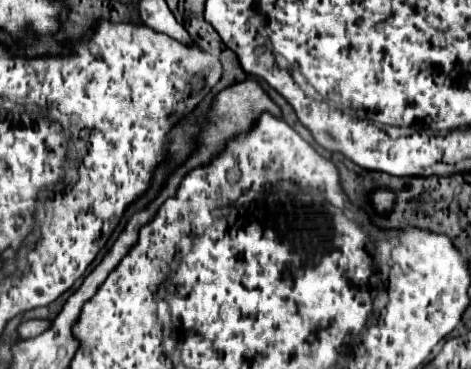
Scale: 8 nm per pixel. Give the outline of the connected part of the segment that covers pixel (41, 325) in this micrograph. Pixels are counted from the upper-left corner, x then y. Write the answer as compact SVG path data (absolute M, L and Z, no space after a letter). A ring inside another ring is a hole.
M28 320L18 326L20 338L34 338L50 328L50 320Z

